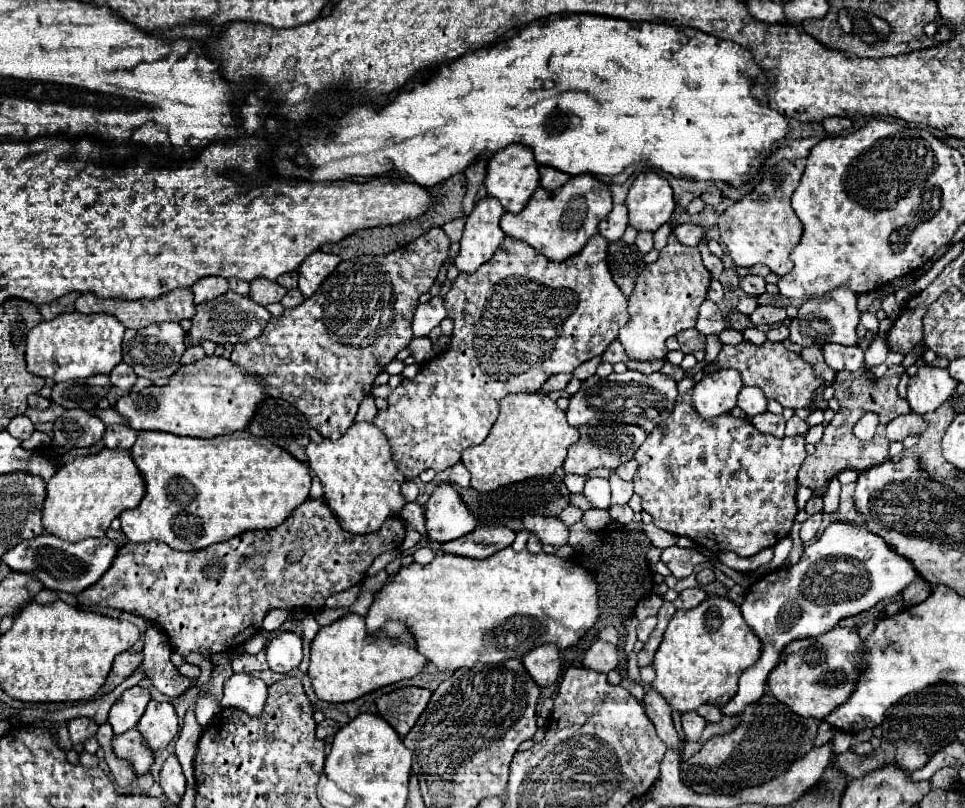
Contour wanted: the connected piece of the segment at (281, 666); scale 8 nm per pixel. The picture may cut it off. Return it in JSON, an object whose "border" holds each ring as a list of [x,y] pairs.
{"border":[[[285,632],[267,646],[267,664],[269,670],[273,672],[287,674],[289,670],[297,668],[301,660],[303,660],[301,636],[295,632]]]}

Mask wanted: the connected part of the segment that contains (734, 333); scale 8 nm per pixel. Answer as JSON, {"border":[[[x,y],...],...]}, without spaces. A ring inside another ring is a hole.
{"border":[[[725,328],[721,334],[719,334],[721,342],[723,344],[739,344],[743,340],[743,332],[735,330],[735,328]]]}

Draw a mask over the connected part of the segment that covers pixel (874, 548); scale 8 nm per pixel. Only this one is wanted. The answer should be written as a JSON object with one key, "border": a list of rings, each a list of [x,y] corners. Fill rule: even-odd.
{"border":[[[835,520],[815,544],[805,548],[795,566],[769,572],[747,590],[741,614],[761,640],[763,656],[741,674],[739,690],[735,698],[723,706],[723,714],[741,714],[747,704],[757,702],[765,694],[765,680],[777,666],[779,652],[791,640],[825,634],[835,628],[841,618],[861,614],[877,602],[901,594],[917,578],[913,564],[883,542],[881,536],[869,532],[863,524]]]}

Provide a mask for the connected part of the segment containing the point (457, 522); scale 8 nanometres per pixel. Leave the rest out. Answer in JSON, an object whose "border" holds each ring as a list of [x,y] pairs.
{"border":[[[449,482],[435,486],[423,510],[427,538],[435,544],[445,544],[449,540],[461,538],[477,526],[475,516],[465,508],[459,494]]]}

